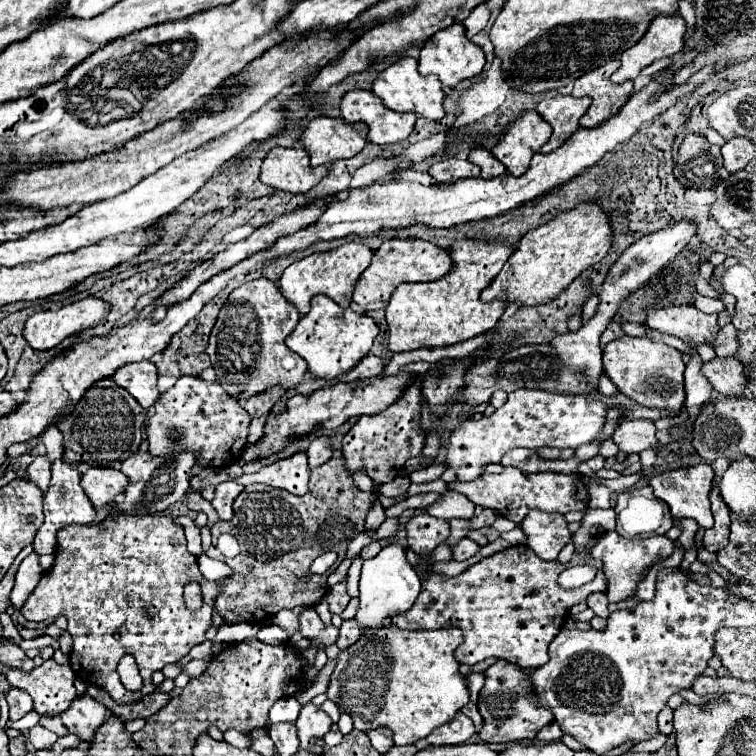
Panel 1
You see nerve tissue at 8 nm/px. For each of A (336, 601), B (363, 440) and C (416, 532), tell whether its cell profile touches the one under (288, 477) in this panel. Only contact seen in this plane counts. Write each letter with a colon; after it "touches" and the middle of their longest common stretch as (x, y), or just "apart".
A: apart
B: apart
C: apart

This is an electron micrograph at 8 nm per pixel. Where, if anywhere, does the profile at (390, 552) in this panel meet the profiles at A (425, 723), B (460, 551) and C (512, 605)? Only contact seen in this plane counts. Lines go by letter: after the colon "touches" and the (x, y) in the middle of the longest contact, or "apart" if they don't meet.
A: touches (377, 630)
B: apart
C: touches (412, 603)

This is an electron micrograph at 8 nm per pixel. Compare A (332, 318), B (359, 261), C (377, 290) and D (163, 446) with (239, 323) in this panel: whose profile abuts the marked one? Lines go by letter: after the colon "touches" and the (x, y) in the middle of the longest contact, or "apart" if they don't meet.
A: touches (293, 350)
B: touches (287, 300)
C: apart
D: touches (226, 391)

